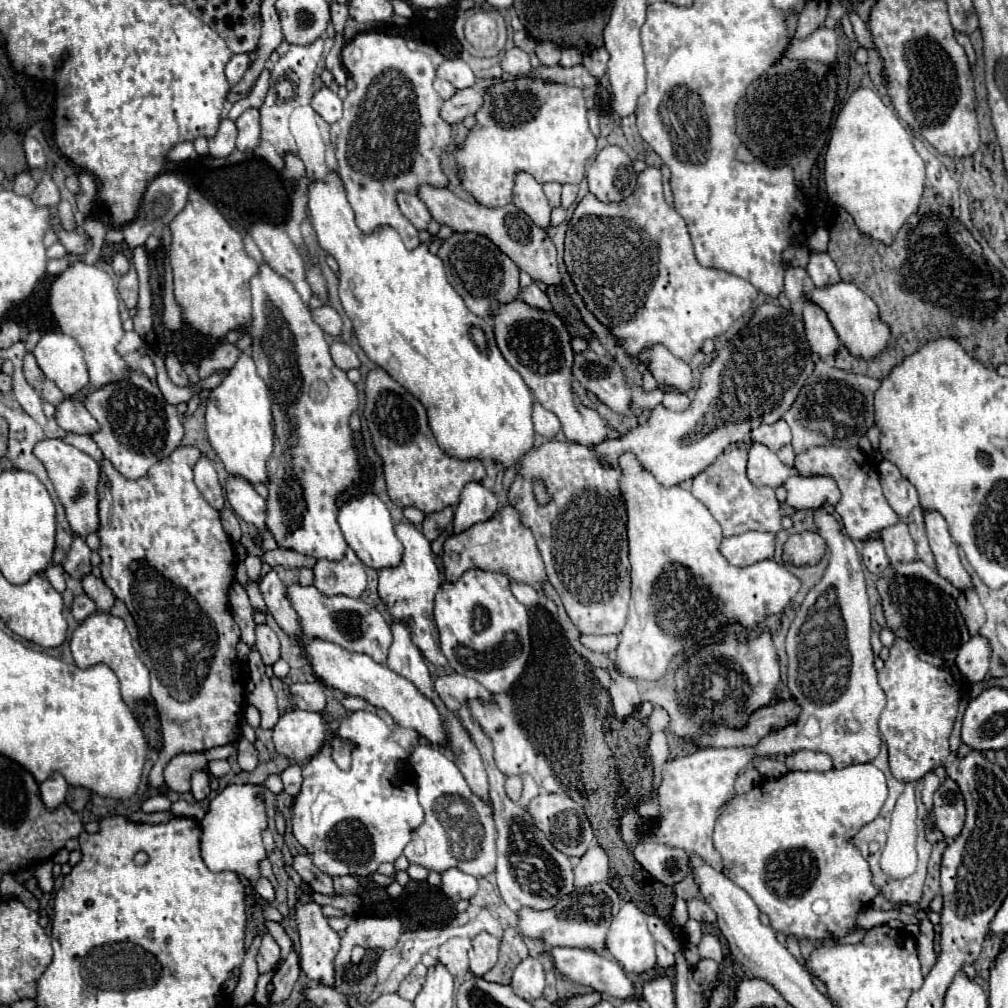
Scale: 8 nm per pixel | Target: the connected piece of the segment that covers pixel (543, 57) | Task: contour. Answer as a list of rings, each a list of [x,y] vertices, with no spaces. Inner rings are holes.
[[[543,41],[543,43],[537,43],[537,49],[535,49],[541,65],[545,67],[559,67],[559,61],[561,61],[561,49],[551,43],[551,41]]]

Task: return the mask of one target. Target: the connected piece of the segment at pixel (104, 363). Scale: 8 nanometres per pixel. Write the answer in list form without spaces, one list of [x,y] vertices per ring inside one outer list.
[[[83,261],[71,263],[53,283],[49,289],[49,307],[65,335],[71,335],[79,341],[81,349],[85,351],[85,361],[89,367],[89,381],[91,385],[103,387],[111,381],[119,381],[127,377],[129,365],[123,357],[115,353],[115,345],[125,335],[119,319],[119,301],[117,289],[111,277],[97,265],[89,265]]]

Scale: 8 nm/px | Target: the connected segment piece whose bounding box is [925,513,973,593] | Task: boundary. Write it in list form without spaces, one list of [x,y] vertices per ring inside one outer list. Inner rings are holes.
[[[925,513],[925,525],[939,575],[945,577],[961,593],[973,589],[971,575],[965,571],[959,559],[959,549],[947,531],[945,519],[939,513]]]

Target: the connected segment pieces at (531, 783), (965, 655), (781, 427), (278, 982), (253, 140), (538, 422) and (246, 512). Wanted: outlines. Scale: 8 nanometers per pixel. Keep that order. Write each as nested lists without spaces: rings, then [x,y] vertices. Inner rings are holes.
[[[521,773],[519,775],[521,777],[521,781],[523,781],[523,795],[521,795],[521,805],[523,807],[527,807],[529,805],[529,801],[539,793],[539,785],[535,783],[535,779],[529,775],[529,773]]]
[[[973,635],[963,649],[957,653],[957,667],[959,671],[971,681],[983,681],[989,675],[991,665],[991,643],[983,635]]]
[[[779,419],[775,425],[761,425],[751,433],[751,441],[767,445],[771,451],[779,451],[783,445],[791,443],[789,425]]]
[[[291,951],[289,957],[285,959],[285,963],[279,967],[279,971],[275,973],[275,977],[271,981],[273,983],[273,991],[269,995],[269,1001],[273,1005],[279,1005],[285,999],[289,999],[291,989],[293,989],[297,977],[299,977],[299,971],[301,971],[299,969],[299,955],[295,951]]]
[[[245,109],[241,117],[235,121],[239,129],[237,137],[237,149],[239,151],[251,151],[259,145],[259,111],[257,109]]]
[[[539,403],[533,405],[533,425],[537,427],[535,431],[539,435],[543,435],[545,439],[555,439],[557,431],[561,429],[557,417],[553,413],[549,413],[547,409],[543,409]]]
[[[227,475],[225,493],[231,509],[241,519],[257,525],[259,529],[265,529],[265,499],[259,493],[255,493],[249,481],[237,475]]]

